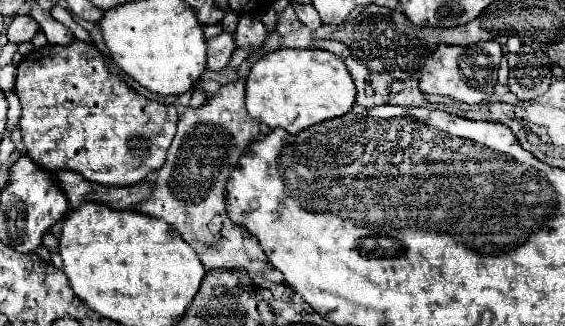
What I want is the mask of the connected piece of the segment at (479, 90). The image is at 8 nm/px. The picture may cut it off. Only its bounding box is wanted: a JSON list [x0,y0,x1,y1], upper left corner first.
[419,40,501,104]

